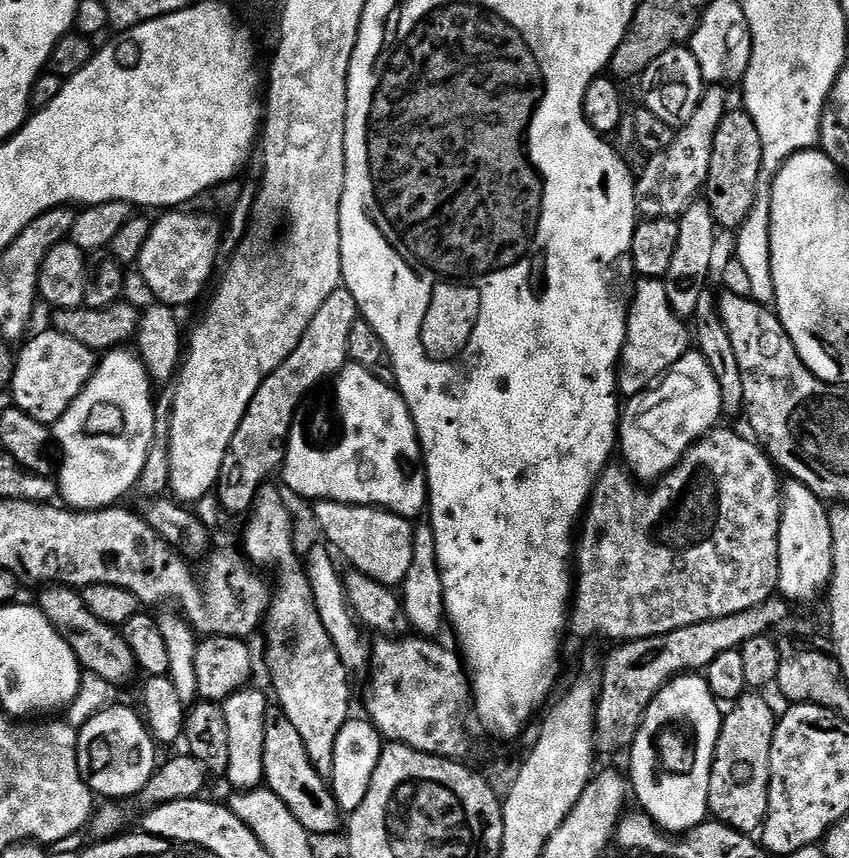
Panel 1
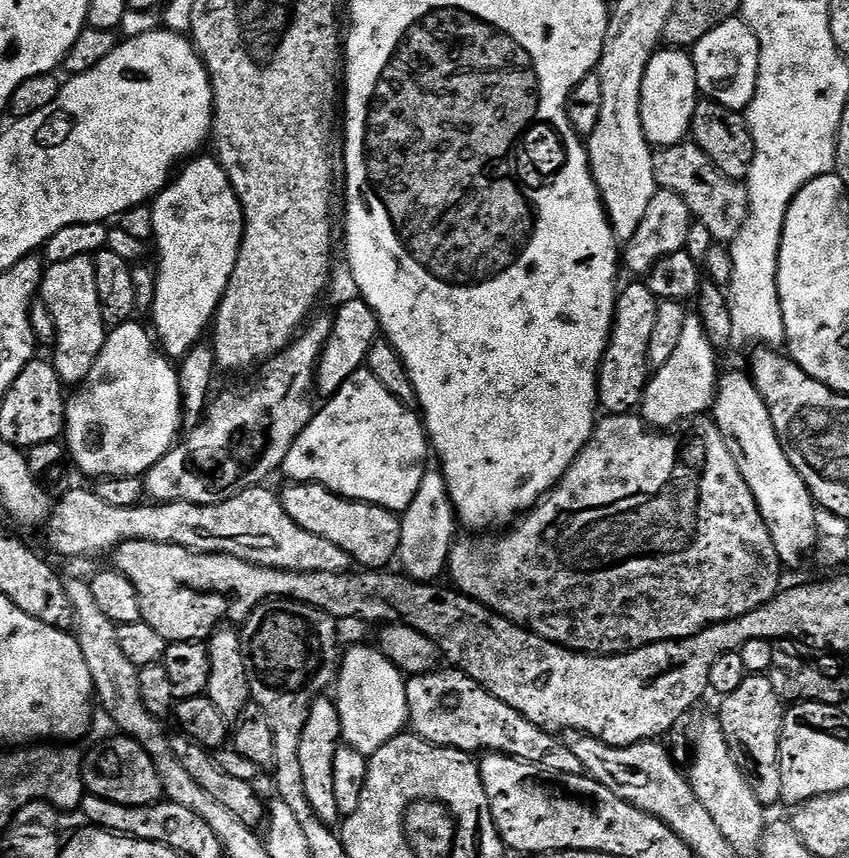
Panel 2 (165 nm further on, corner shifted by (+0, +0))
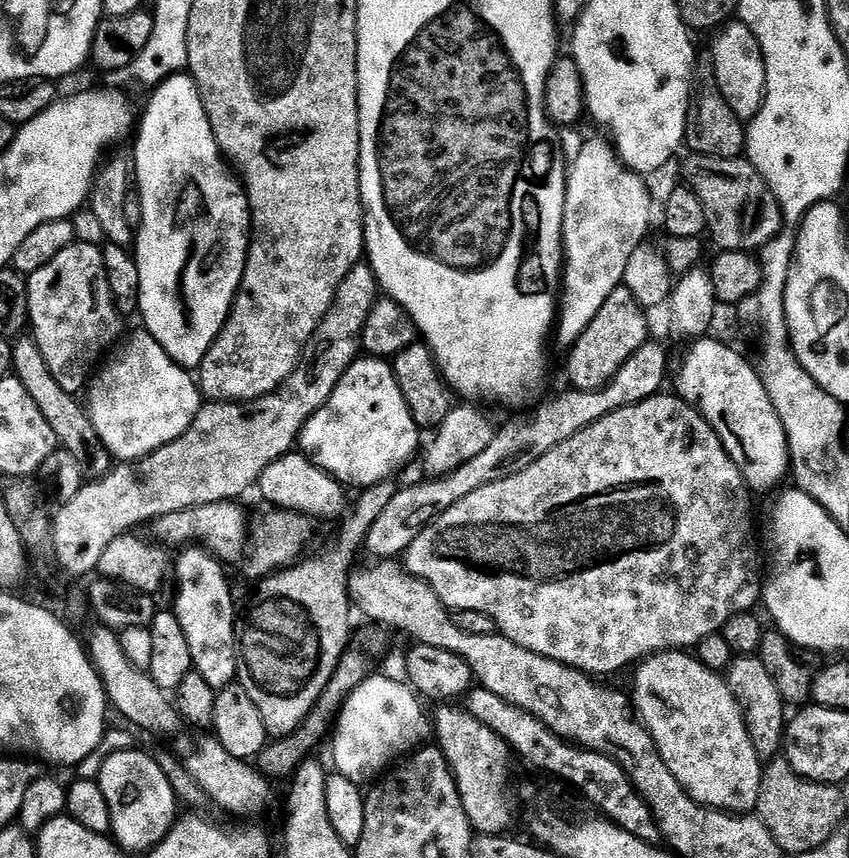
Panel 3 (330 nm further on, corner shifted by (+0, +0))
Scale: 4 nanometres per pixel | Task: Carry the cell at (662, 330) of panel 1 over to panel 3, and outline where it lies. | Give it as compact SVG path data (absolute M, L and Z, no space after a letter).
M623 286L616 288L610 298L606 298L602 310L594 314L594 322L586 326L586 330L576 343L571 345L568 356L568 380L573 389L582 392L596 392L605 388L618 374L622 365L632 357L643 344L648 343L648 320L645 309Z

